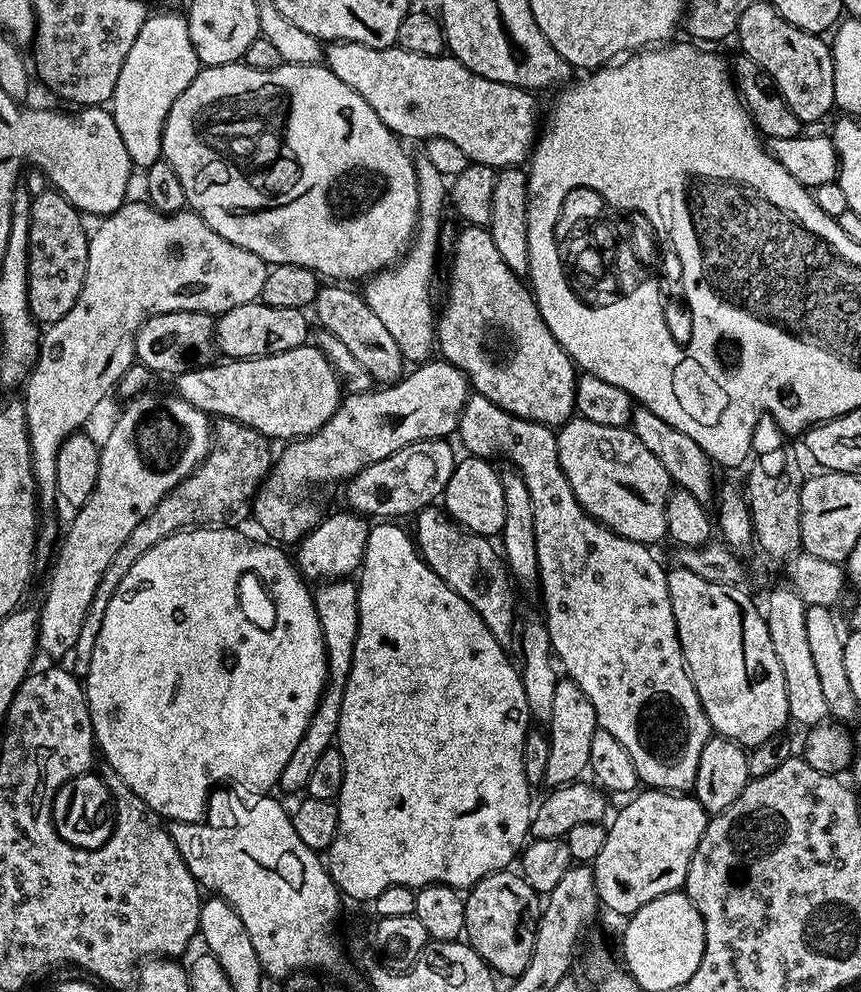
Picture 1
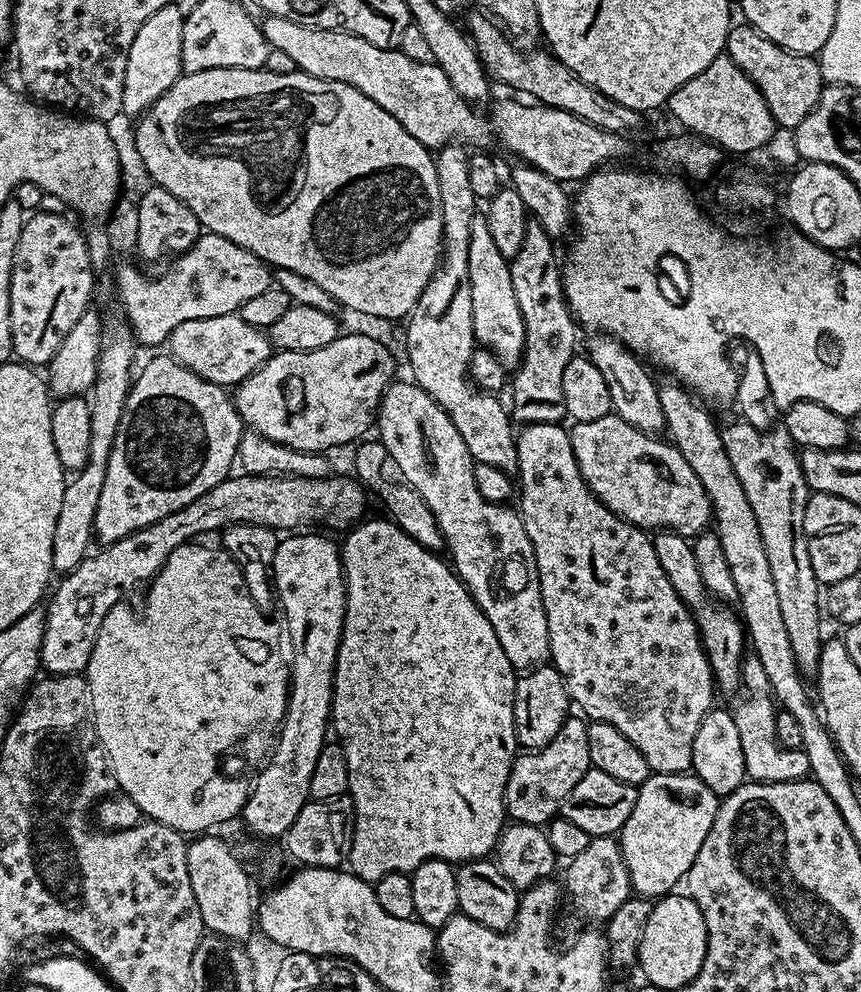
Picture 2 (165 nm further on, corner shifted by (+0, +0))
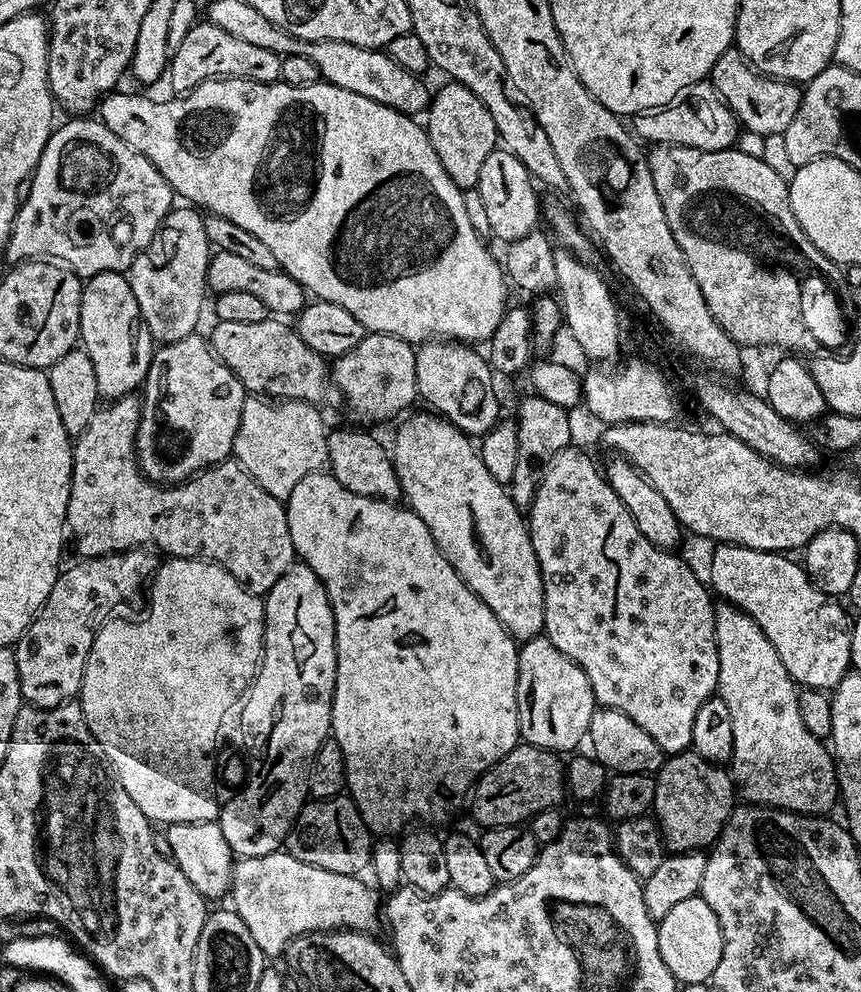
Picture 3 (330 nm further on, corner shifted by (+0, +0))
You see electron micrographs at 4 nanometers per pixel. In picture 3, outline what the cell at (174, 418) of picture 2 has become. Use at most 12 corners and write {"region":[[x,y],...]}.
{"region":[[200,334],[161,343],[136,460],[180,484],[233,455],[242,382]]}

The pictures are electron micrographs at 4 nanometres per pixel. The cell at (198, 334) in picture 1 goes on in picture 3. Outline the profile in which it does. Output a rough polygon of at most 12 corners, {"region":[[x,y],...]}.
{"region":[[217,319],[245,393],[319,405],[330,364],[283,319]]}

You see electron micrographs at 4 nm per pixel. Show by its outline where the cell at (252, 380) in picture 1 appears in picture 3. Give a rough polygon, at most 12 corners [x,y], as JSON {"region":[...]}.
{"region":[[368,332],[331,361],[358,419],[395,421],[418,400],[416,348]]}

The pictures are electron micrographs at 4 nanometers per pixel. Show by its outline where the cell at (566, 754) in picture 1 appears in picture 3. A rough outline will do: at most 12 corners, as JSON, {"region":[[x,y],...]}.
{"region":[[521,742],[470,793],[487,830],[564,796],[563,759]]}

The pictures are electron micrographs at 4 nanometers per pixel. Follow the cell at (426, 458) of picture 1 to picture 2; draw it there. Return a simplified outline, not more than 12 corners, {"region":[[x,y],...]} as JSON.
{"region":[[229,475],[84,557],[46,600],[40,666],[87,669],[98,630],[178,546],[229,524],[365,517],[353,477]]}

